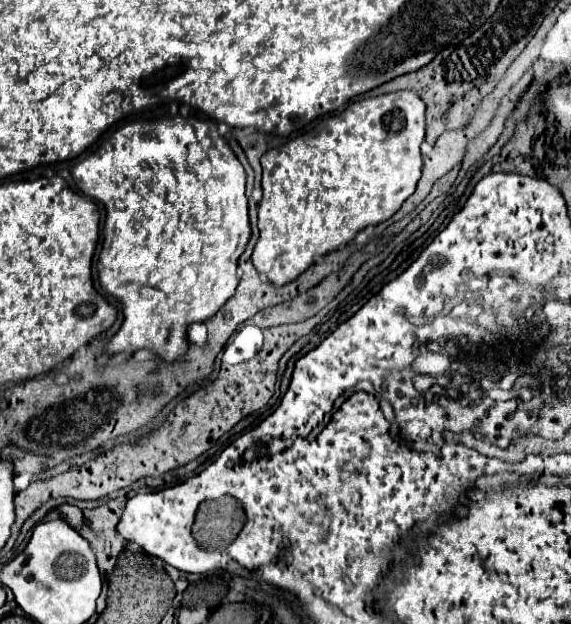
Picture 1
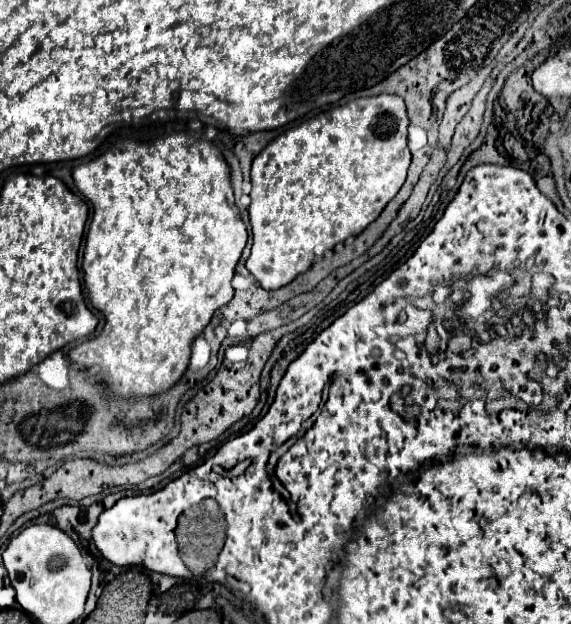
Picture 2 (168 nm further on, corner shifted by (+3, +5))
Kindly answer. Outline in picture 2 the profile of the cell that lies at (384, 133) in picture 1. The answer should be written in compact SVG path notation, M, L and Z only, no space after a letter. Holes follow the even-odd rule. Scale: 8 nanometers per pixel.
M378 94L370 98L356 98L344 106L332 108L328 120L304 122L274 138L252 162L250 180L250 226L252 226L252 254L246 268L264 290L278 290L290 284L298 274L304 274L316 258L348 236L358 236L370 222L374 222L384 206L398 194L406 180L410 166L406 104L398 96Z

